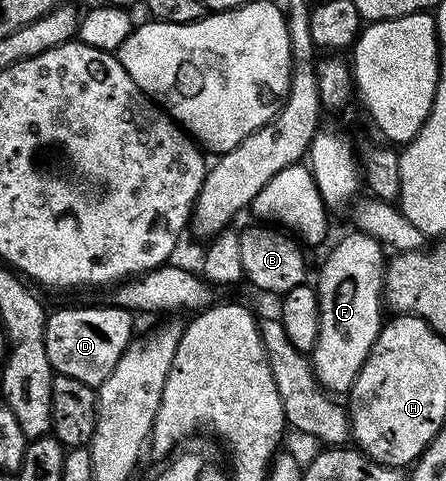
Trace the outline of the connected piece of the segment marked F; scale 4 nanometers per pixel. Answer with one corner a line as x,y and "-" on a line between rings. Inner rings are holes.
346,234
330,250
318,270
320,332
312,351
312,365
318,383
335,395
345,395
352,388
376,336
382,331
387,251
370,235

